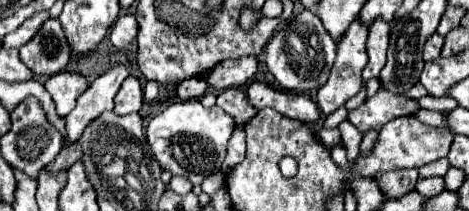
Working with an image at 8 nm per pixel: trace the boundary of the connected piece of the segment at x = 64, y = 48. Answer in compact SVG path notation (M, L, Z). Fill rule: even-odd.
M49 19L39 33L19 49L19 59L39 77L51 77L65 69L71 49L57 19Z

